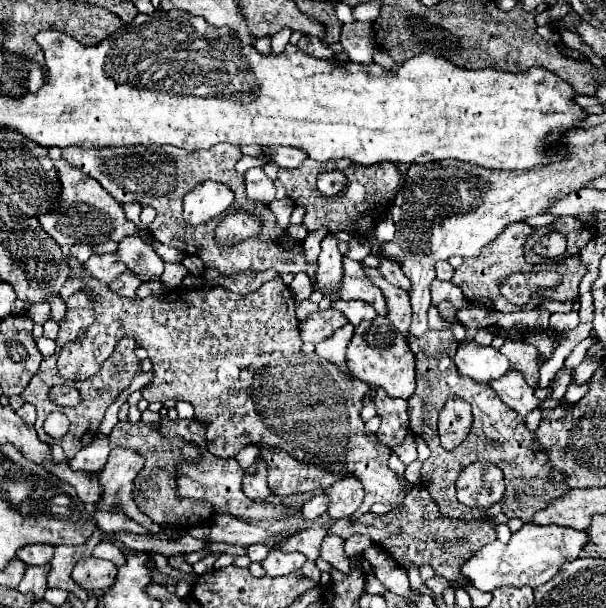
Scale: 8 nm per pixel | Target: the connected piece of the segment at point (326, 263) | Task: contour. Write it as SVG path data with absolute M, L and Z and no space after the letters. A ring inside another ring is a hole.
M328 235L321 242L320 257L318 257L318 265L320 265L320 275L318 275L318 289L324 295L330 295L332 299L336 299L336 295L332 295L332 291L336 291L336 287L340 287L340 275L342 275L342 253L338 251L338 239L334 235Z

